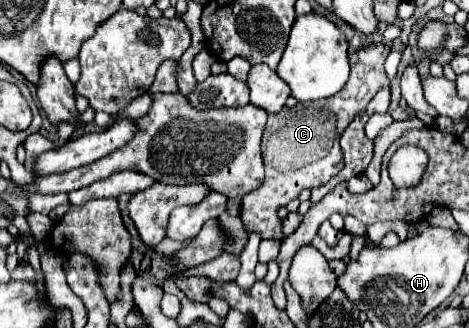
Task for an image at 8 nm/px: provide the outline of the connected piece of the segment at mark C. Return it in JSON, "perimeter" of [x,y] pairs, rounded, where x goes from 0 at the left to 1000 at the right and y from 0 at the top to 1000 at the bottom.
{"perimeter":[[[780,131],[772,137],[763,155],[755,155],[746,168],[746,241],[742,253],[712,290],[687,308],[661,308],[661,314],[631,314],[627,326],[606,326],[593,345],[576,345],[571,357],[571,381],[559,418],[559,479],[563,479],[563,509],[567,509],[567,546],[563,558],[546,576],[533,582],[520,607],[516,607],[516,631],[512,631],[512,662],[520,680],[520,698],[529,710],[550,710],[559,729],[601,729],[601,704],[588,698],[588,686],[597,680],[597,668],[588,662],[593,631],[618,619],[623,607],[635,607],[644,576],[665,576],[678,564],[699,558],[712,534],[725,527],[729,515],[729,460],[725,460],[725,412],[733,405],[733,393],[746,381],[746,369],[780,332],[780,320],[789,314],[789,302],[810,277],[832,262],[829,241],[819,210],[819,192],[827,162],[834,159],[827,137],[819,131]]]}

